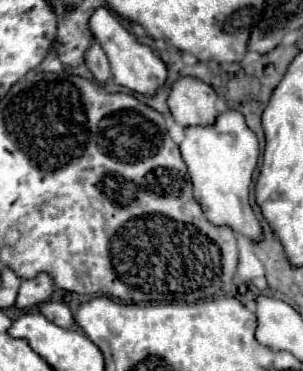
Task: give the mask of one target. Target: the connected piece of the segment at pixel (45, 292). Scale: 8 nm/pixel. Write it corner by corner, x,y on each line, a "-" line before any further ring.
40,273
34,279
26,279
18,291
16,307
18,309
30,309
42,301
48,301
54,291
54,283
50,273

